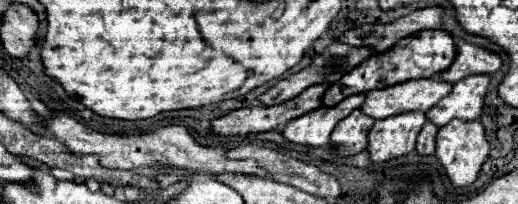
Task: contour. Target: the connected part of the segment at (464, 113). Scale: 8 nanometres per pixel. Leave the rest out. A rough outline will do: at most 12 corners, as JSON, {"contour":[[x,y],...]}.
{"contour":[[489,75],[457,81],[453,91],[427,111],[439,127],[453,117],[483,115]]}

